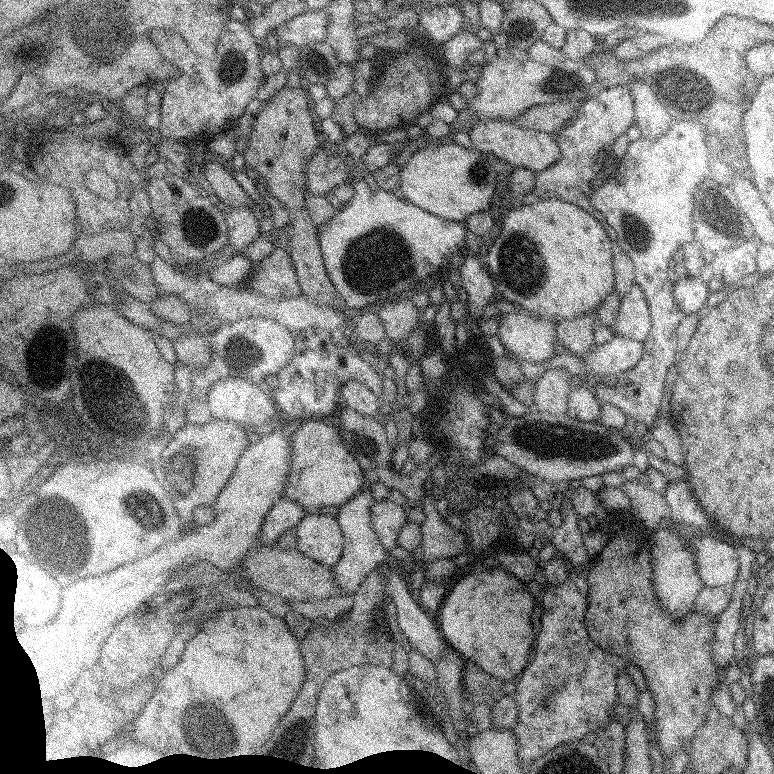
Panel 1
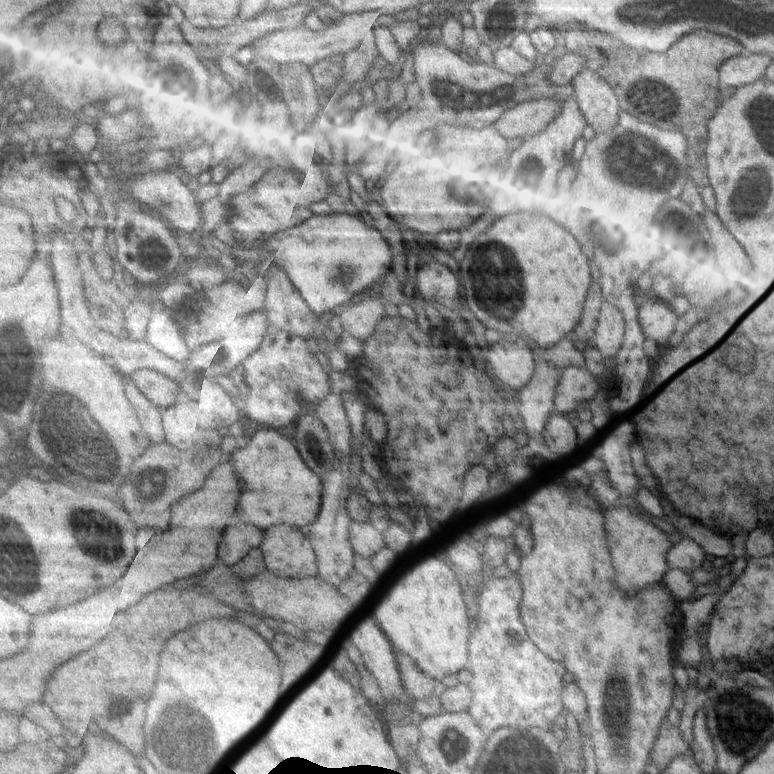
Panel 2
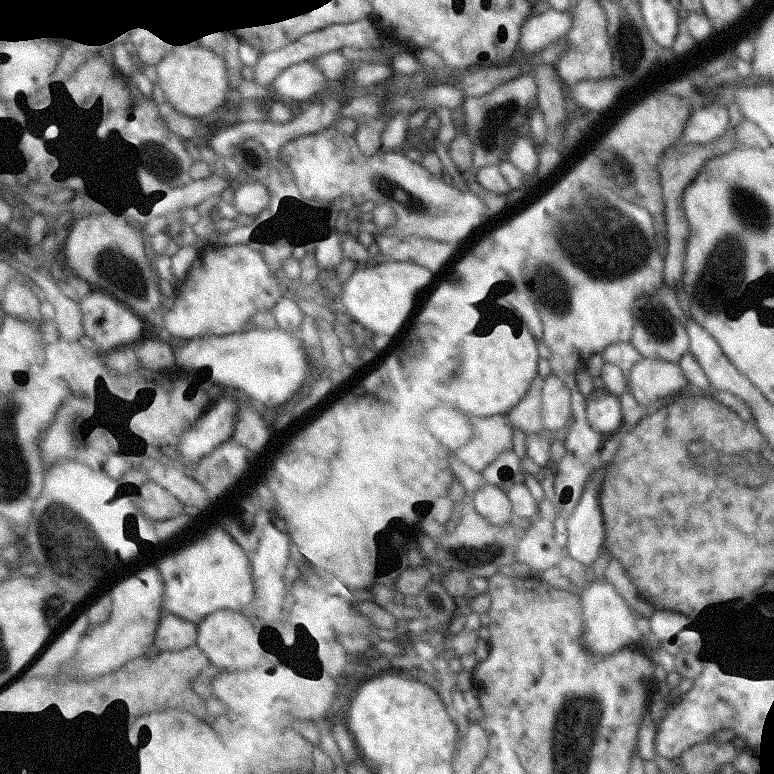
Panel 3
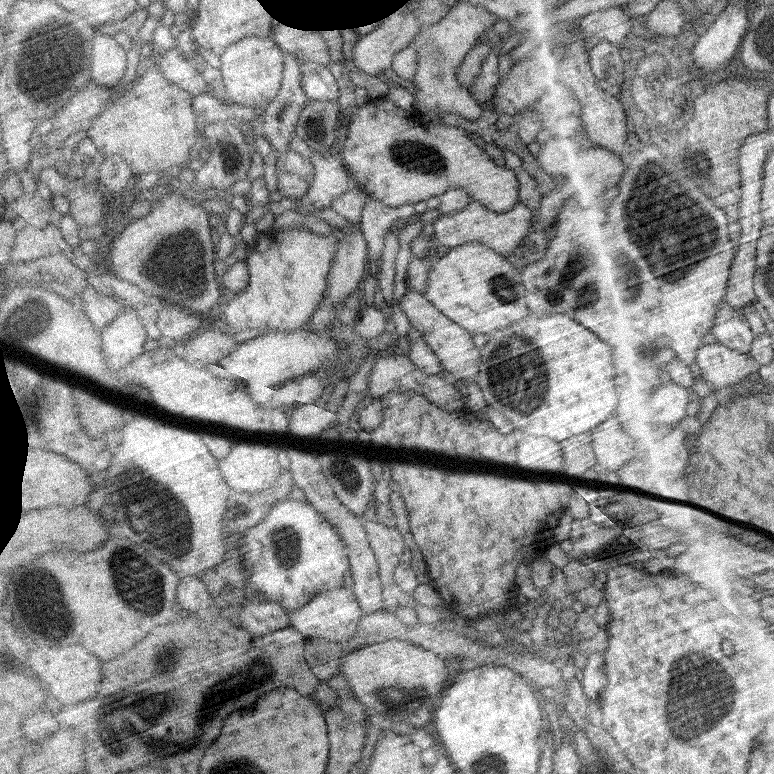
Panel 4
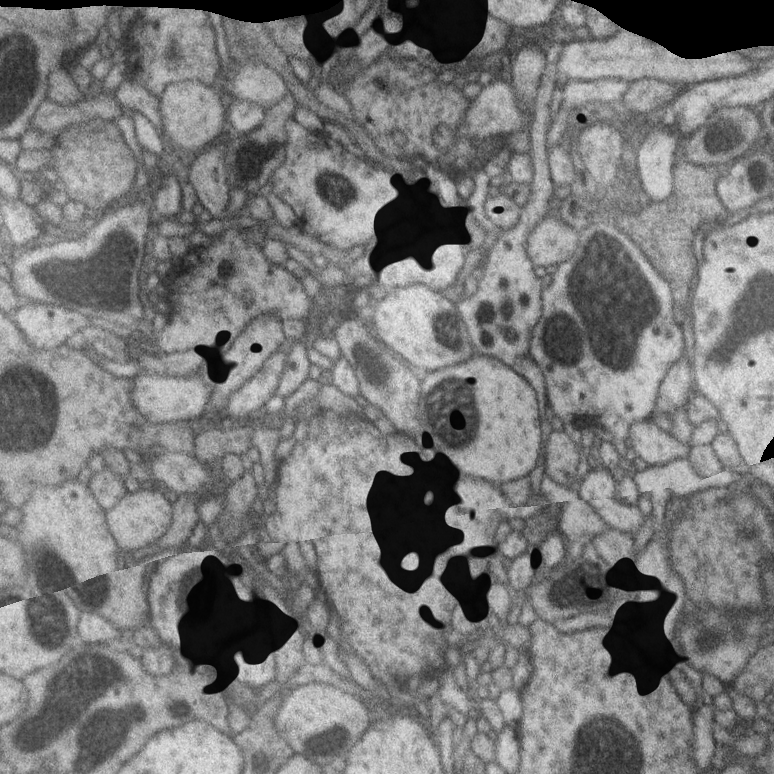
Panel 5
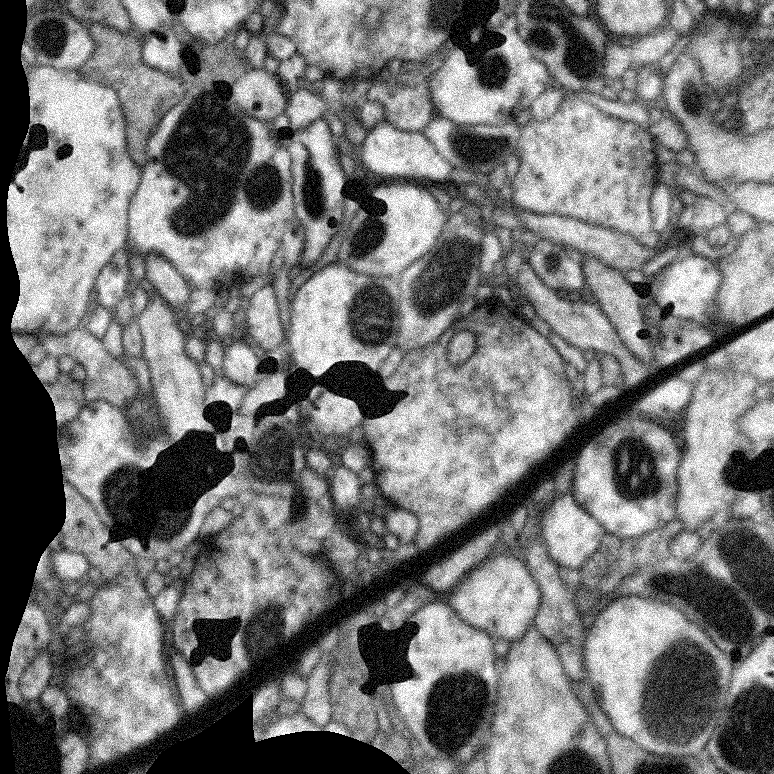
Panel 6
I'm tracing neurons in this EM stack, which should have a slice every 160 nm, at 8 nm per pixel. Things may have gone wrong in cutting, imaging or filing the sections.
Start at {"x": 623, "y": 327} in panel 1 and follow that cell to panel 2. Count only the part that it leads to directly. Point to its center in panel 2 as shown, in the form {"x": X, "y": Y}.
{"x": 610, "y": 339}

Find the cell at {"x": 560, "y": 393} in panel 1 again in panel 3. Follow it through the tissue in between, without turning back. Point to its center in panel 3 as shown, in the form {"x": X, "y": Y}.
{"x": 495, "y": 437}

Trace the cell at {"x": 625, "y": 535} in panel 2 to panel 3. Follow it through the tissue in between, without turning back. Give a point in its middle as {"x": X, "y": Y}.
{"x": 610, "y": 625}

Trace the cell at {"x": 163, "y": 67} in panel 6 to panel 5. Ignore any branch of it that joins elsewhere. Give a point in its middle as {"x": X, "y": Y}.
{"x": 656, "y": 162}

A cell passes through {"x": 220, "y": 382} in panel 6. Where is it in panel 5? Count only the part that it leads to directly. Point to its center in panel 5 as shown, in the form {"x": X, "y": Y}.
{"x": 631, "y": 519}

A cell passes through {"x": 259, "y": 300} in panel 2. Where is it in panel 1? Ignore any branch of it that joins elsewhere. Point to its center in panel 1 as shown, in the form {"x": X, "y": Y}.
{"x": 277, "y": 277}

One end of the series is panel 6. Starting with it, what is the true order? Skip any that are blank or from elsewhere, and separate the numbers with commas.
6, 5, 4, 3, 2, 1

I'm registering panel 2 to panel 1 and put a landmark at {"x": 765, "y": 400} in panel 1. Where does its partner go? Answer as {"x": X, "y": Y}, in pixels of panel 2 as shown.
{"x": 715, "y": 405}

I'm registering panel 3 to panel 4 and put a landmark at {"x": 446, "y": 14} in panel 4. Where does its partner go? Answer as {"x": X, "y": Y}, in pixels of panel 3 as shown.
{"x": 392, "y": 40}

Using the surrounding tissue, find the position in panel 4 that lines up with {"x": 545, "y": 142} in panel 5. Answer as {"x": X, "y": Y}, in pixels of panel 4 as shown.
{"x": 599, "y": 66}

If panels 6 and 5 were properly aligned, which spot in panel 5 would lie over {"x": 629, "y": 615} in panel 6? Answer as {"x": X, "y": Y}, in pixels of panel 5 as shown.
{"x": 205, "y": 738}

